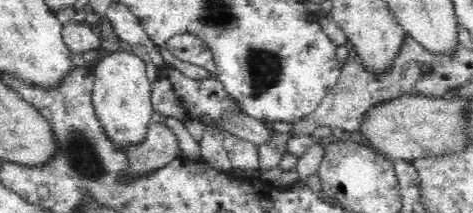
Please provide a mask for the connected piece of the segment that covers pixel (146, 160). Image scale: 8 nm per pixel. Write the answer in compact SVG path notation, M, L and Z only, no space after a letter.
M152 120L145 141L125 154L128 157L125 176L129 180L148 176L183 156L177 134L165 122Z

